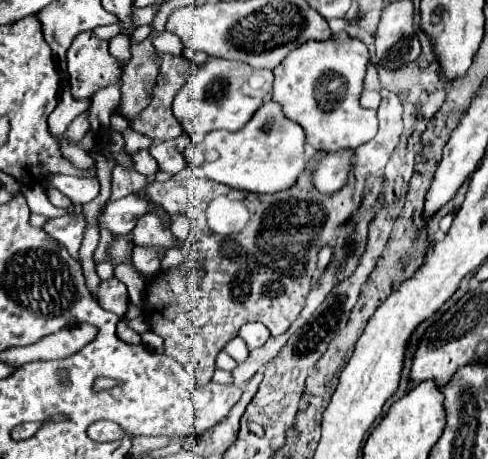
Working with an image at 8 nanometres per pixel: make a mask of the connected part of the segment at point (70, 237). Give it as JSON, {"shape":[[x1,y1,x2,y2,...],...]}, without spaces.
{"shape":[[66,215,66,217,50,219,44,225,44,231,48,231,48,235,52,239,56,239,58,243,62,243,76,261,80,261,78,249,80,249,84,227,86,227,84,215]]}

